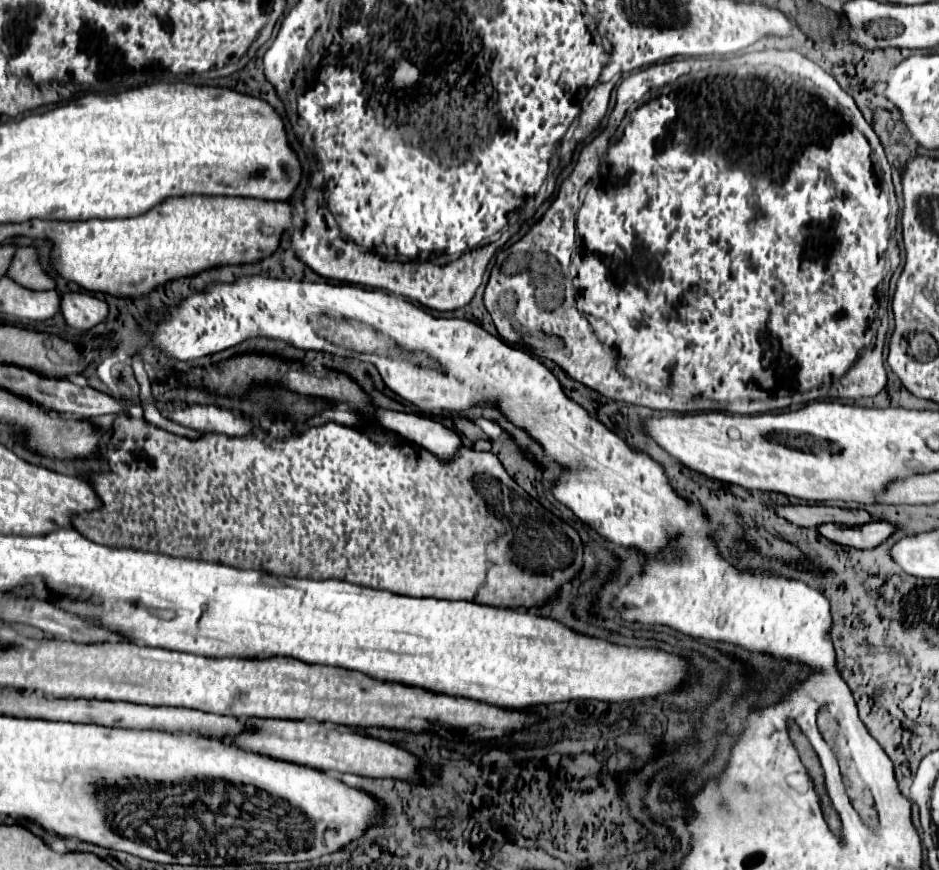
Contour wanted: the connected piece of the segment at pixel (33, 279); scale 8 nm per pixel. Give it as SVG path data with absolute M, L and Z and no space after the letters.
M34 245L20 247L16 251L8 277L14 277L20 285L24 285L28 289L36 289L36 291L56 287L56 281L44 271L44 267L40 263L40 251Z

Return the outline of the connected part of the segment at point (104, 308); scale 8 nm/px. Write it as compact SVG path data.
M88 293L62 295L62 315L74 329L90 329L104 321L108 315L108 303Z

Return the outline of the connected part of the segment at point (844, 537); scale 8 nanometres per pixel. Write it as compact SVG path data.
M872 521L870 525L856 525L856 527L848 525L818 527L818 533L822 533L826 539L854 549L874 549L880 543L884 543L894 531L896 527L886 521Z

